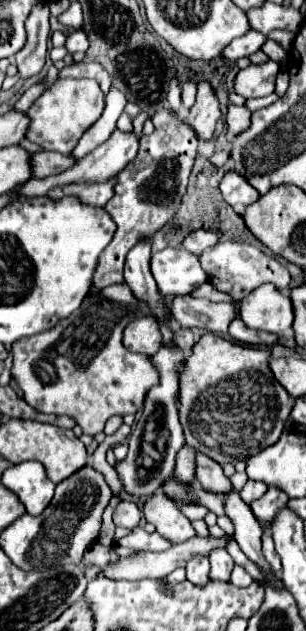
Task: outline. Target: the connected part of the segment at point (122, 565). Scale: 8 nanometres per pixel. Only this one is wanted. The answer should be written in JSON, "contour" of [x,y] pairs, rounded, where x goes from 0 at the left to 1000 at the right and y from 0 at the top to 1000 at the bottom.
{"contour":[[[634,849],[627,856],[608,856],[595,862],[569,862],[556,872],[542,875],[444,875],[425,884],[386,884],[379,891],[359,891],[340,903],[333,913],[359,916],[359,919],[464,919],[464,916],[542,916],[562,903],[575,900],[601,900],[608,887],[621,887],[621,881],[680,881],[699,868],[732,868],[739,865],[745,849],[732,853],[654,853]]]}

